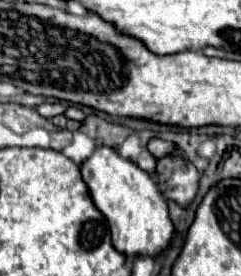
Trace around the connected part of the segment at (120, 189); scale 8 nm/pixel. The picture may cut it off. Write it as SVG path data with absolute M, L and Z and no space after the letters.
M97 144L93 154L79 168L83 180L91 190L95 206L103 212L103 216L109 222L113 246L119 252L127 256L155 256L169 244L173 224L169 220L167 202L145 170L141 170L135 162L123 158L115 148L103 144Z

